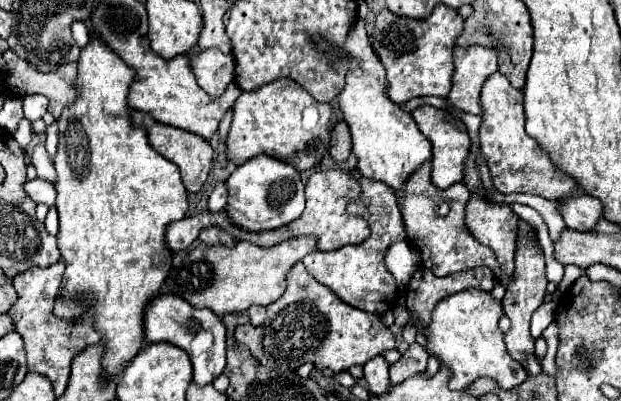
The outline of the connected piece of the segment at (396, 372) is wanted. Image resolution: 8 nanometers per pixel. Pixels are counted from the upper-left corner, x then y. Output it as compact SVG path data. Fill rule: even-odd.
M413 343L409 345L409 355L401 357L397 363L391 365L391 383L393 385L403 383L413 375L423 373L425 367L427 367L427 351L419 343Z

